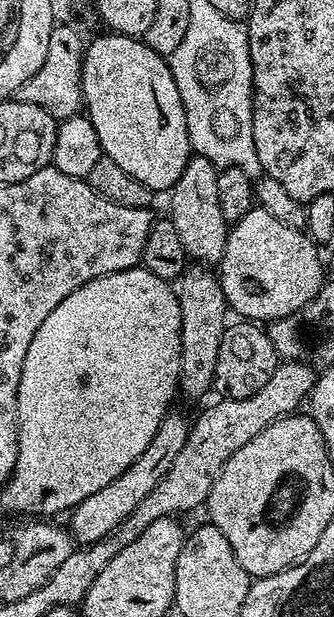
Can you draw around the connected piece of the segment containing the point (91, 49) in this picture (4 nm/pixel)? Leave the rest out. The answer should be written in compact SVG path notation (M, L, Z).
M117 33L105 34L96 36L91 43L89 40L84 47L82 57L82 102L84 104L84 113L92 121L92 129L96 129L96 137L100 137L100 145L105 158L116 161L116 165L120 165L120 169L124 169L124 173L136 177L136 181L140 181L150 192L169 192L176 185L176 181L180 181L180 173L184 173L184 167L188 165L192 154L184 105L180 101L180 89L176 89L176 81L170 72L170 64L163 56L156 54L152 49L148 49L148 45L141 38Z

